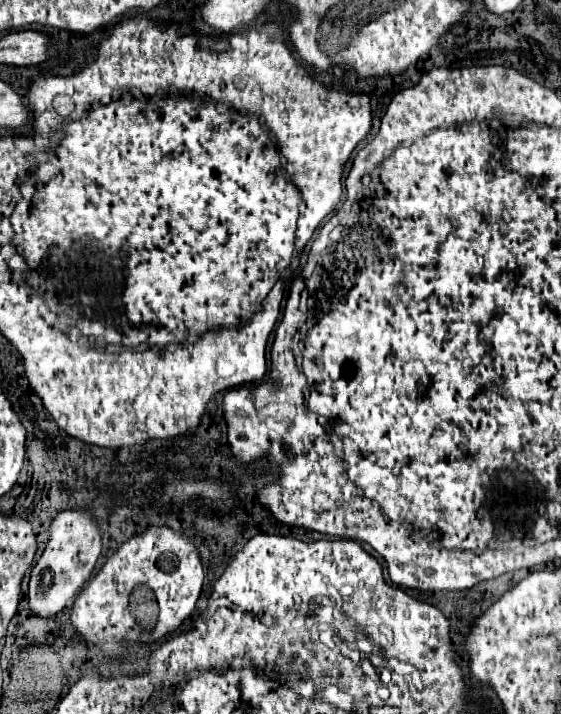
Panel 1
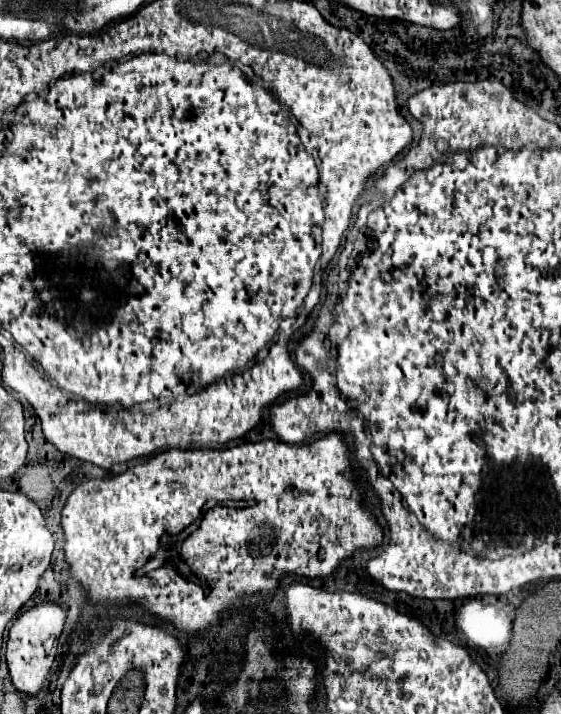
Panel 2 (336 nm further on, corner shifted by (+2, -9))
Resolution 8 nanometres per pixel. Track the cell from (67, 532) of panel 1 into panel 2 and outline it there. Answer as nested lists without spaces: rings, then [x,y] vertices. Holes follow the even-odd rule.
[[[45,599],[33,607],[29,607],[27,611],[23,611],[11,625],[5,657],[7,657],[9,673],[11,673],[11,679],[13,679],[13,685],[17,687],[17,691],[35,695],[41,689],[41,683],[53,665],[57,639],[61,635],[65,617],[67,617],[67,609],[61,603]]]

